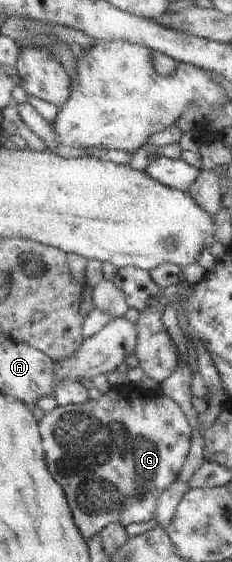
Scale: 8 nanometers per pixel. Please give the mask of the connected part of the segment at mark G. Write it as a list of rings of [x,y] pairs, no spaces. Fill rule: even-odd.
[[[134,384],[128,386],[111,386],[98,399],[89,399],[84,404],[58,405],[52,411],[46,413],[39,421],[46,458],[49,463],[49,471],[57,479],[58,484],[65,490],[78,530],[81,531],[85,538],[95,537],[111,524],[121,524],[124,527],[128,527],[131,523],[146,523],[146,521],[155,519],[157,517],[157,504],[160,495],[166,489],[169,489],[174,484],[174,481],[179,479],[181,470],[186,465],[186,459],[192,450],[193,427],[190,426],[189,419],[186,418],[185,411],[181,409],[181,406],[161,392],[154,399],[148,400],[142,398],[142,392],[143,390],[134,387]]]

